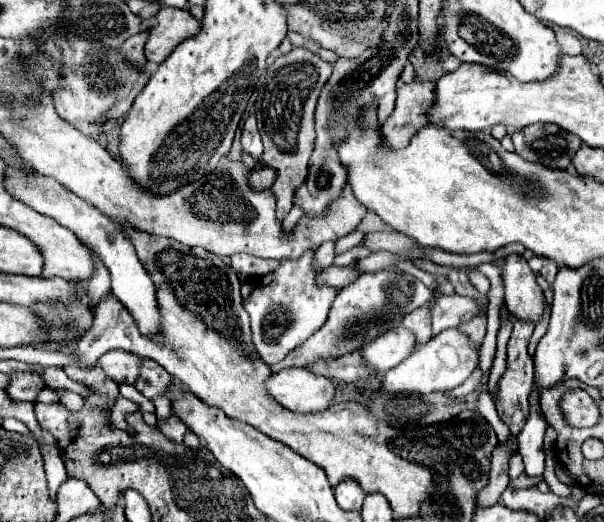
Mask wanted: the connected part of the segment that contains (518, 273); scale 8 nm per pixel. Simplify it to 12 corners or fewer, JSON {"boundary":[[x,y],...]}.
{"boundary":[[521,255],[501,271],[505,305],[519,321],[539,323],[547,297]]}

